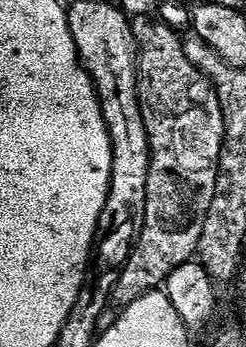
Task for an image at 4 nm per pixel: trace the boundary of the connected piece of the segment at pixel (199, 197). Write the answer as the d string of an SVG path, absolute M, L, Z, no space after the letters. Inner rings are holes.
M150 16L134 19L135 49L137 51L137 92L139 107L147 133L147 143L151 149L149 172L145 184L145 212L143 227L135 240L125 264L119 269L119 275L111 285L110 304L103 309L99 317L98 329L105 331L109 324L117 320L119 310L133 304L137 296L162 287L171 272L183 262L190 262L196 257L201 240L201 224L205 224L205 214L209 204L213 204L215 181L219 175L219 153L223 147L223 113L217 100L217 92L211 81L185 56L183 38L176 27Z

